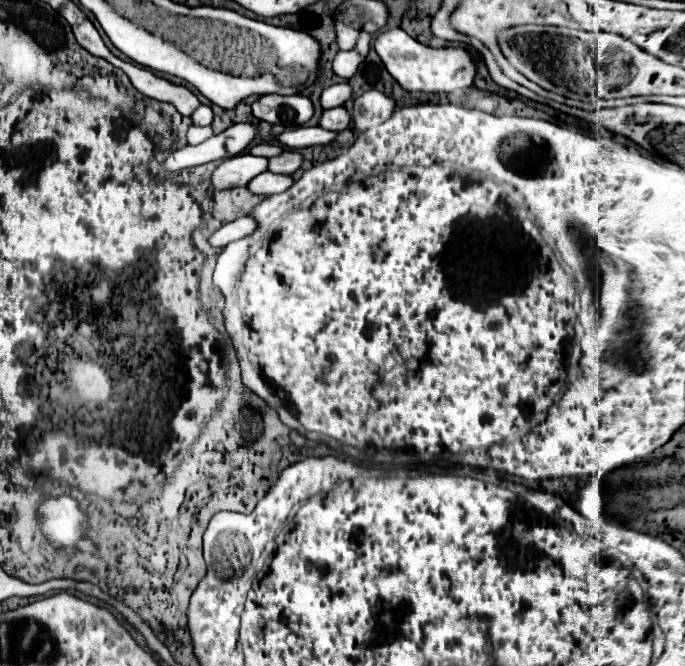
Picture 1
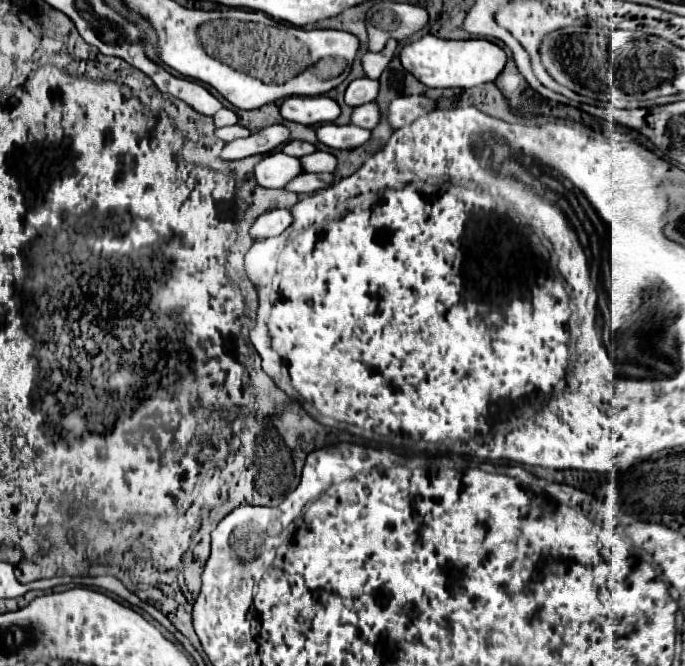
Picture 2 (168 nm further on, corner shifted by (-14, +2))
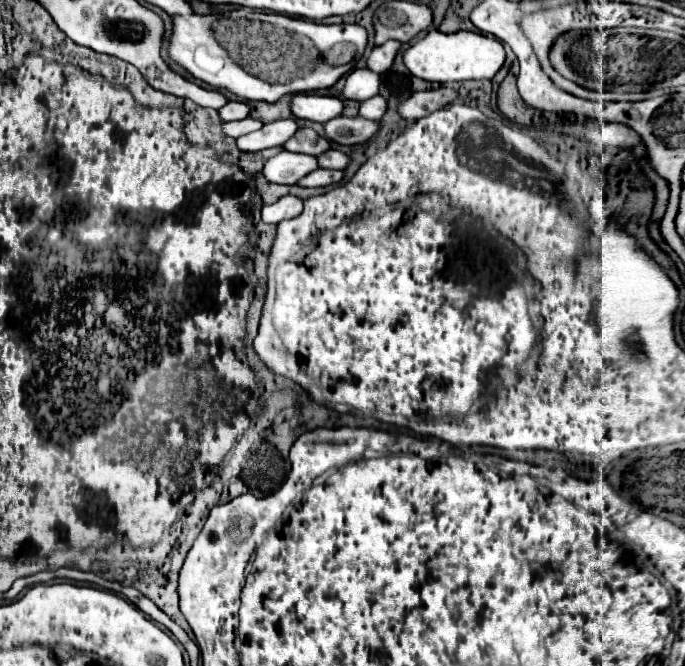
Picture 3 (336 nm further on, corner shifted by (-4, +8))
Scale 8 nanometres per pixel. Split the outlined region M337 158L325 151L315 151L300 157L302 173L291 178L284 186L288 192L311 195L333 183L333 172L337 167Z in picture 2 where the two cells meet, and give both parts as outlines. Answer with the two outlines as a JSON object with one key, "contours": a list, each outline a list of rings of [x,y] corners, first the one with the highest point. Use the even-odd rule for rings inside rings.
{"contours":[[[[315,151],[300,157],[300,165],[308,173],[333,173],[337,167],[337,158],[325,151]]],[[[302,171],[295,178],[291,178],[283,189],[300,195],[311,195],[313,192],[331,185],[333,181],[333,173],[308,173]]]]}

